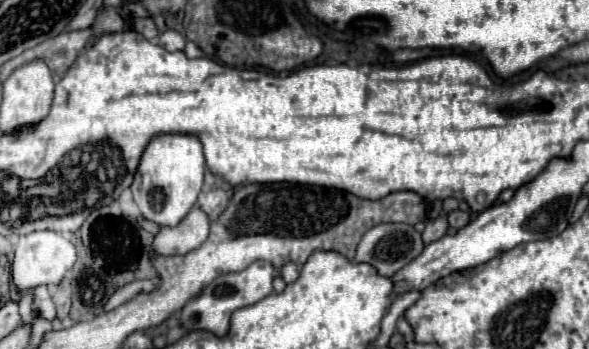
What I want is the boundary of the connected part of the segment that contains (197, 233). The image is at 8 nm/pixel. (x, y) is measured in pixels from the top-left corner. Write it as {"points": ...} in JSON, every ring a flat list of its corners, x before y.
{"points":[[196,205,176,227,160,227,154,237,154,251,160,255,186,255,200,247,210,233,208,215]]}

